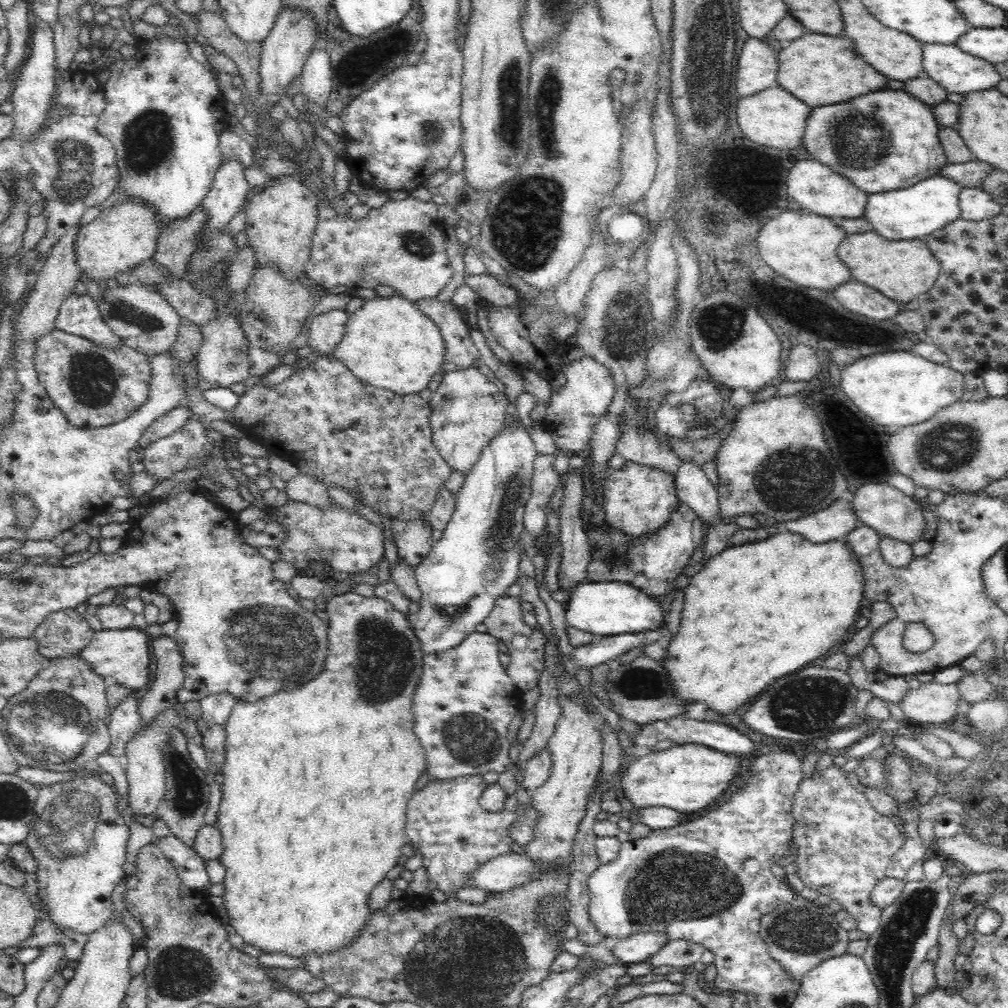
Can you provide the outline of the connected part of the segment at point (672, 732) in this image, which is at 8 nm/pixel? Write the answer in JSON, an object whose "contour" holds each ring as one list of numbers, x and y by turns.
{"contour":[[682,716,642,725,633,744,636,744,638,749,640,749,641,746,650,748,654,747,658,742,662,742,662,740,672,740,676,745,704,744,704,746,708,746,708,748,726,752,726,754,750,754,750,752,754,752,754,748,756,748,756,744,754,744,748,736,740,734,738,730,734,730,734,728,730,728,730,726,726,726,726,724,698,722,698,720,684,720]]}

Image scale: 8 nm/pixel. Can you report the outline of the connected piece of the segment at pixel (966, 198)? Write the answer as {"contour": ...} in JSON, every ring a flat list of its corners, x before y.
{"contour":[[963,188,960,204,961,217,970,221,994,218,1002,213,1002,205,982,188]]}

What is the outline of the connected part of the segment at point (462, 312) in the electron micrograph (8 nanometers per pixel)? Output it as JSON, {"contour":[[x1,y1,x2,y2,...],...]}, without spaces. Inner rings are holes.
{"contour":[[436,296,434,298,422,298,414,304,426,315,429,316,436,326,440,327,445,345,446,354,443,357,443,366,440,367,439,373,435,374,428,383,428,389,434,393,440,387,445,371,462,370,465,368,479,368,481,364,485,365,480,359,480,351,474,345,470,336,470,328,467,323,468,312,464,308,456,306,452,300,439,301]]}

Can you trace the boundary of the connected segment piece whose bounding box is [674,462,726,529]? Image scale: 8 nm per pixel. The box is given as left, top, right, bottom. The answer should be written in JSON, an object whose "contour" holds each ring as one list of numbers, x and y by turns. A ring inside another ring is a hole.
{"contour":[[683,462,675,474,675,493,681,503,686,503,709,528,716,528,726,520,721,516,718,491,708,481,701,468]]}

